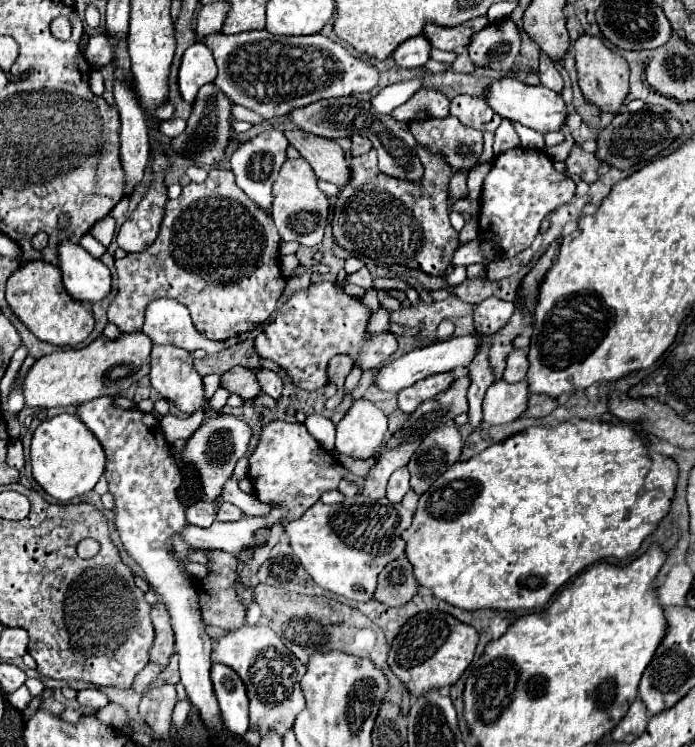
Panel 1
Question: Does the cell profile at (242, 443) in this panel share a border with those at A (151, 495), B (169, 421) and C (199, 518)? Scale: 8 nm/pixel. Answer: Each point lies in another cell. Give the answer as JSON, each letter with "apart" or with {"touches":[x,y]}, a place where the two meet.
{"A":{"touches":[178,458]},"B":{"touches":[196,429]},"C":{"touches":[210,500]}}

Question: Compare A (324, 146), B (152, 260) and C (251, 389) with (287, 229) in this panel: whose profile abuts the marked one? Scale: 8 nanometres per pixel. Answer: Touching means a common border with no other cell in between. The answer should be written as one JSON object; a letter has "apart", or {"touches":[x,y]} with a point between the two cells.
{"A":{"touches":[310,166]},"B":{"touches":[276,227]},"C":"apart"}

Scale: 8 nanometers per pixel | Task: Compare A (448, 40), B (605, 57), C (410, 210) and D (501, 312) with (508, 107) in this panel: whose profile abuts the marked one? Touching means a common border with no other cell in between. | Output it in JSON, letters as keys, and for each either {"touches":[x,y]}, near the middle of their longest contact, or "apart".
{"A":"apart","B":"apart","C":"apart","D":"apart"}

